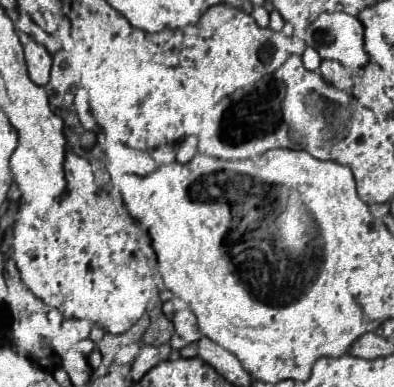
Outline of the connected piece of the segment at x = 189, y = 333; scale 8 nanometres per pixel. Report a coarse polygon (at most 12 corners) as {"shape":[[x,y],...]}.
{"shape":[[191,309],[173,315],[175,333],[187,343],[201,339]]}

